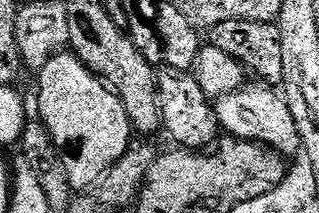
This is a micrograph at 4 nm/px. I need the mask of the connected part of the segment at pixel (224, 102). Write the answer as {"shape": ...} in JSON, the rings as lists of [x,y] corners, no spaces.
{"shape":[[[261,83],[248,84],[231,94],[220,96],[214,111],[221,123],[222,130],[232,138],[255,140],[275,148],[281,155],[292,157],[300,152],[302,142],[296,124],[294,108],[277,93],[274,88]]]}

